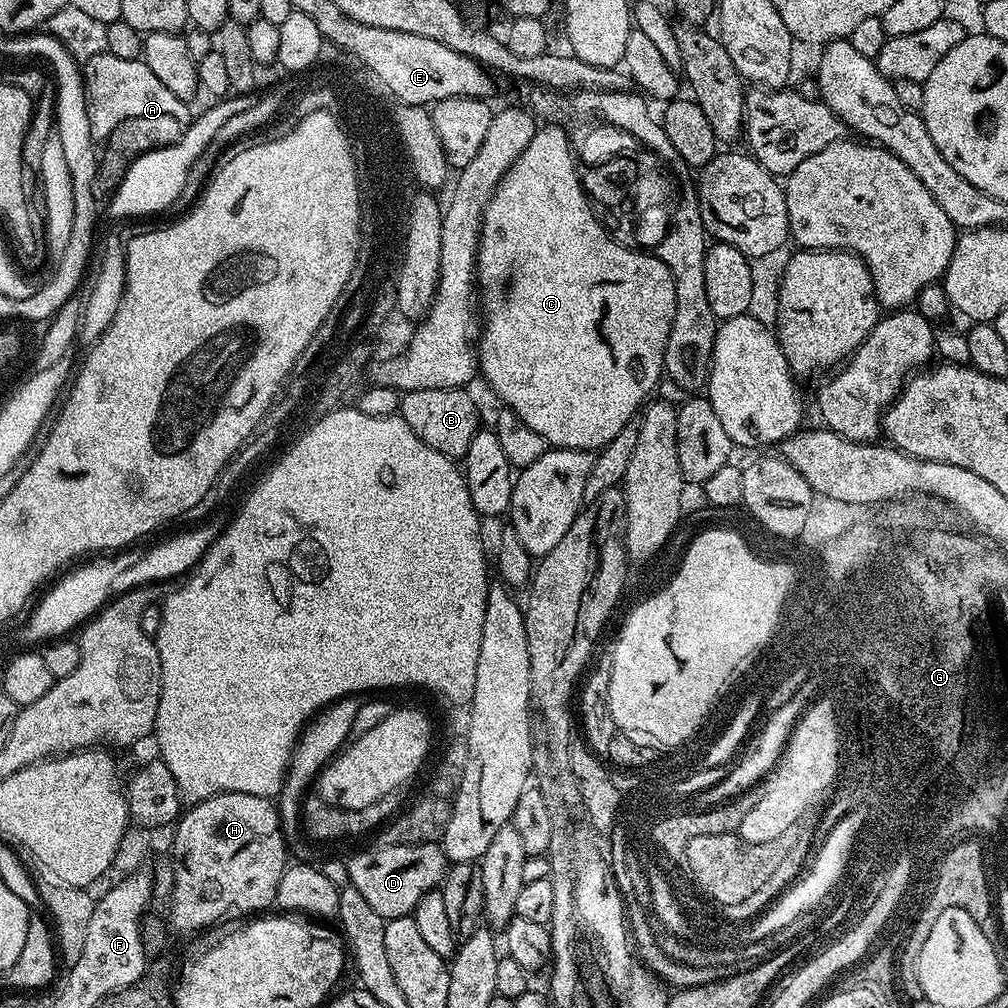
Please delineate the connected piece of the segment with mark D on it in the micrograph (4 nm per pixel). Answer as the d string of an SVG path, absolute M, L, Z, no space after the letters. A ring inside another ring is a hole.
M436 842L431 844L374 846L374 848L366 849L365 852L356 852L352 857L348 856L346 861L349 885L357 888L362 897L366 898L367 904L371 905L371 909L380 914L384 921L412 916L419 900L443 881L446 869L450 864L448 857L444 855L443 847Z

